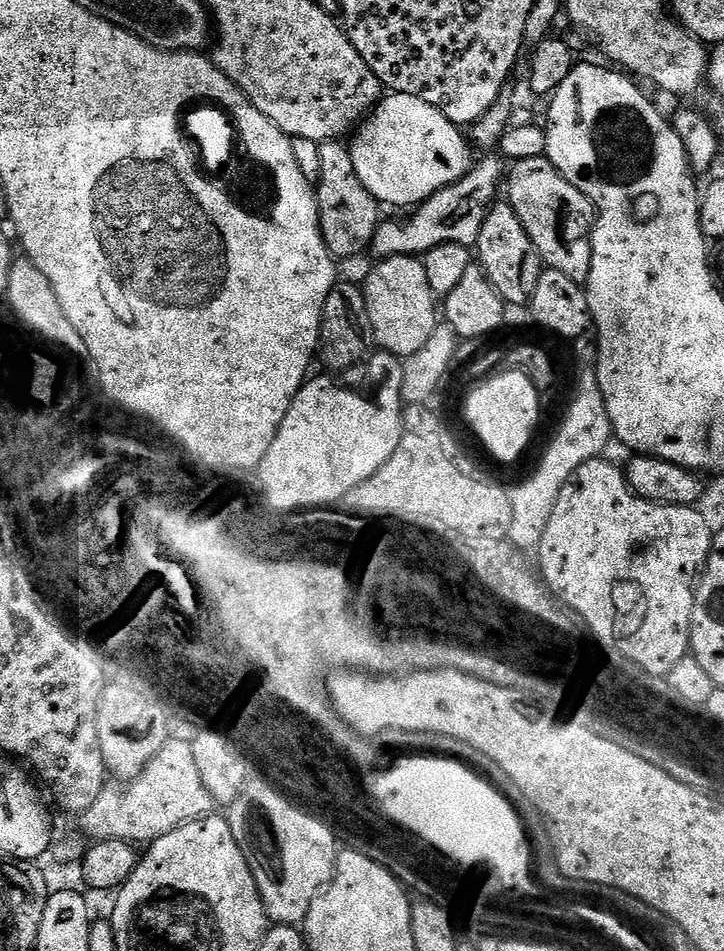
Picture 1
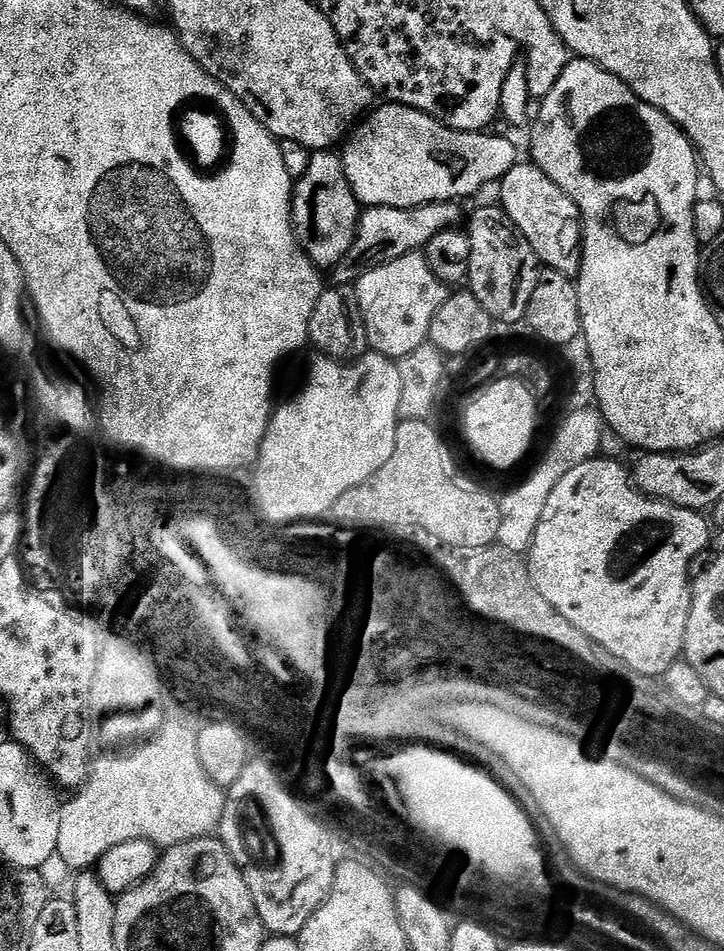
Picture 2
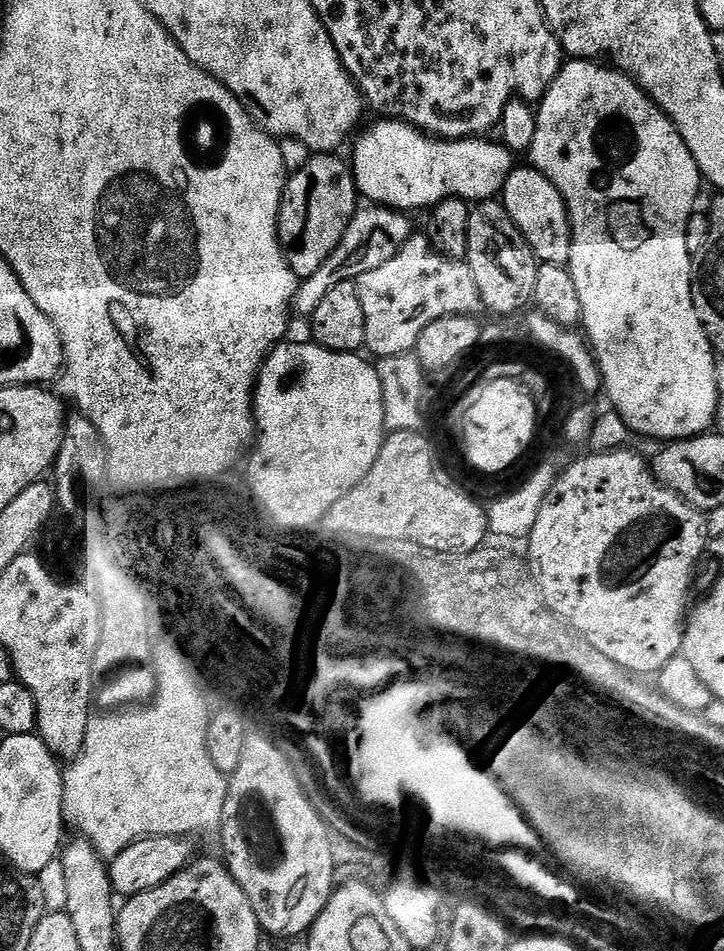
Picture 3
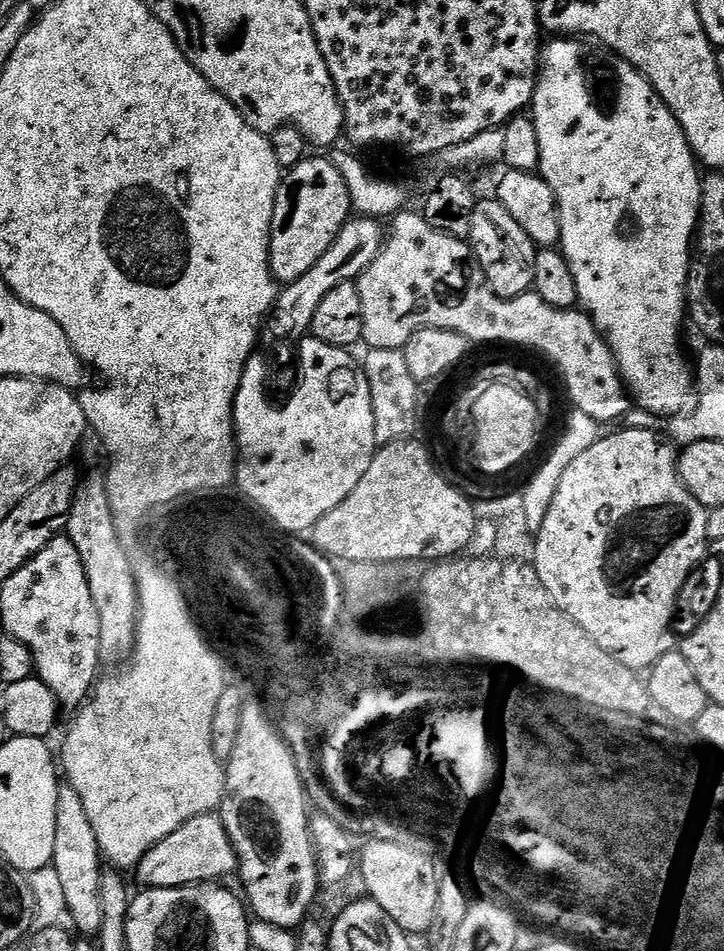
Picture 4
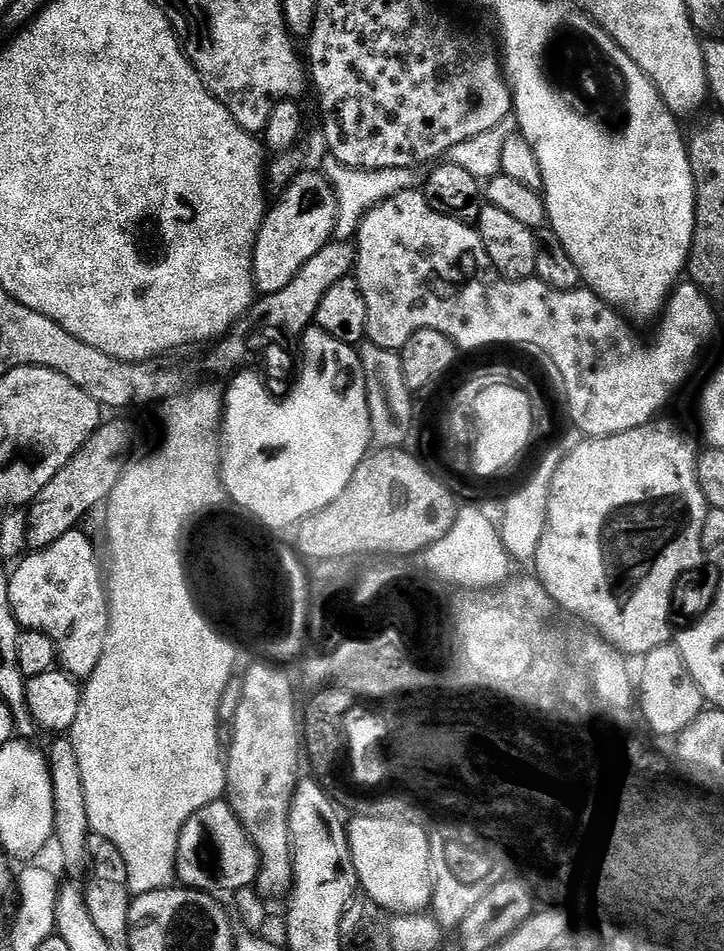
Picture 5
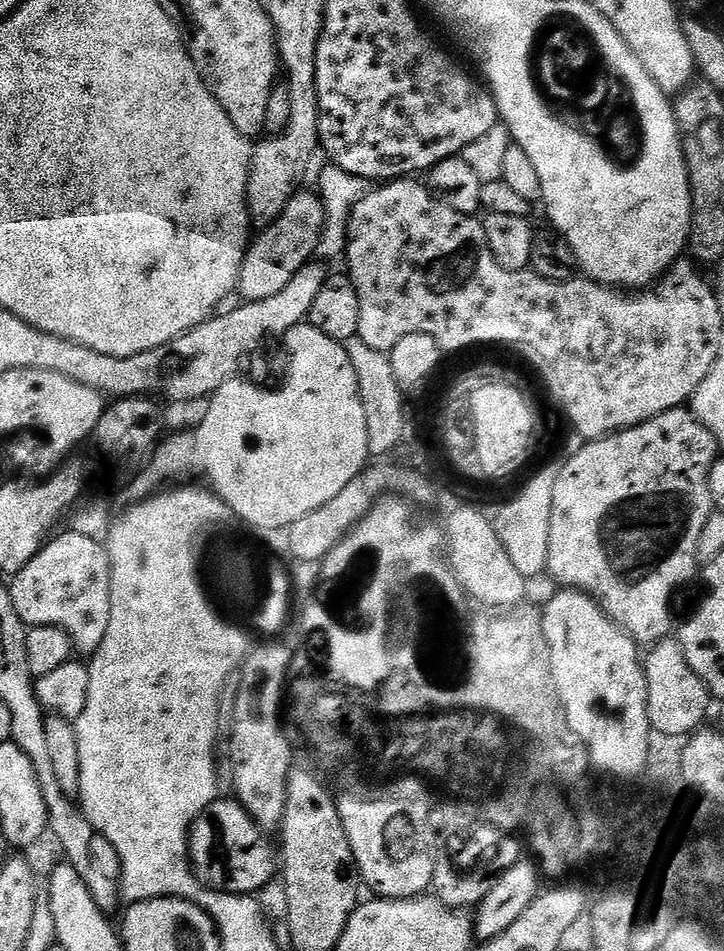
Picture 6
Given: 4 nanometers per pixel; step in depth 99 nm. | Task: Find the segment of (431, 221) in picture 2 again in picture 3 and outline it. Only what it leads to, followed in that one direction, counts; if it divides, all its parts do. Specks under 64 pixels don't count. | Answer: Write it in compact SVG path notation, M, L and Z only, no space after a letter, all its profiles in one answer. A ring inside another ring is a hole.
M383 206L365 207L356 211L346 234L342 234L342 242L338 242L334 254L322 262L318 274L310 274L310 278L301 280L300 289L292 299L292 311L297 317L310 318L314 310L318 310L318 302L322 302L322 298L326 298L326 294L330 294L338 282L355 282L362 274L378 270L378 266L390 262L390 258L394 258L394 254L398 254L406 241L414 235L414 228L407 220L409 217L403 211Z

